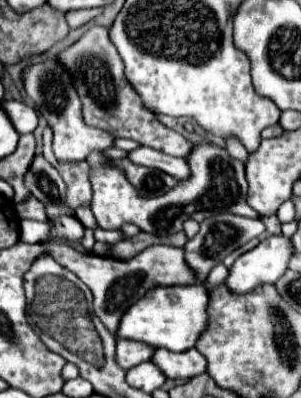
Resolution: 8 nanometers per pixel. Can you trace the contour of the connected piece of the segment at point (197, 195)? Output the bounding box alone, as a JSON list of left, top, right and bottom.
[88,145,256,237]

